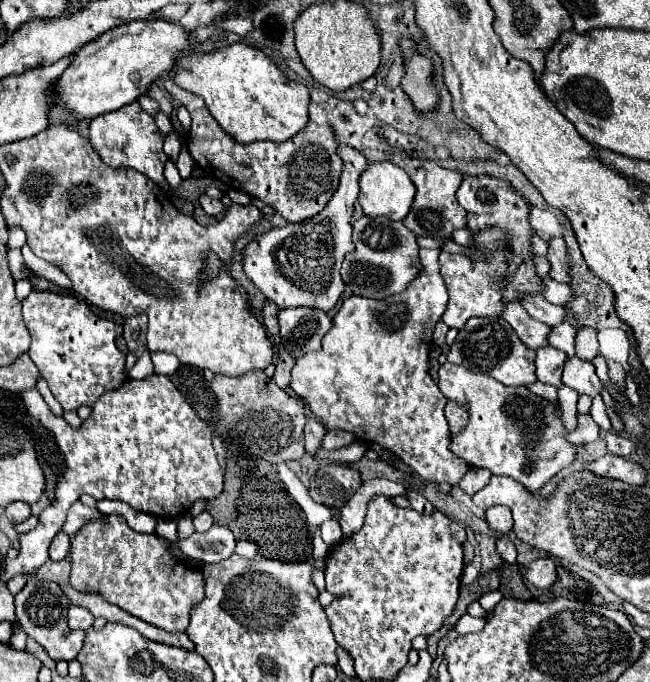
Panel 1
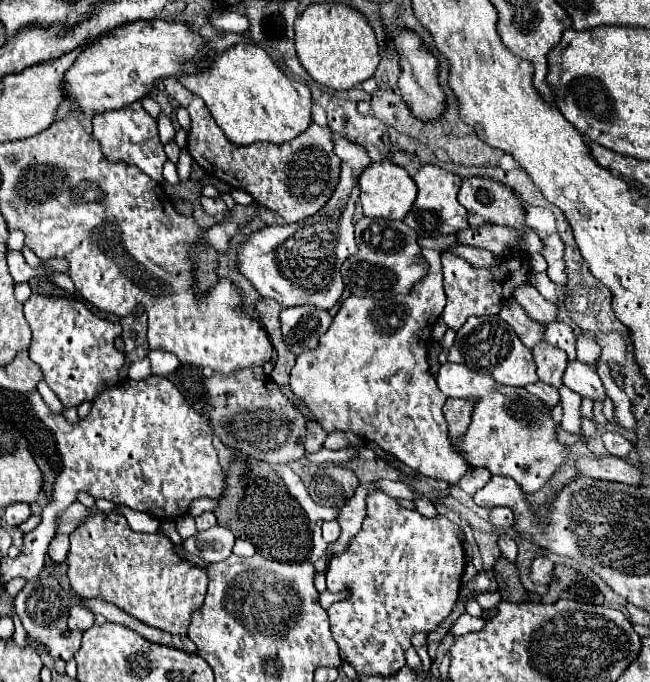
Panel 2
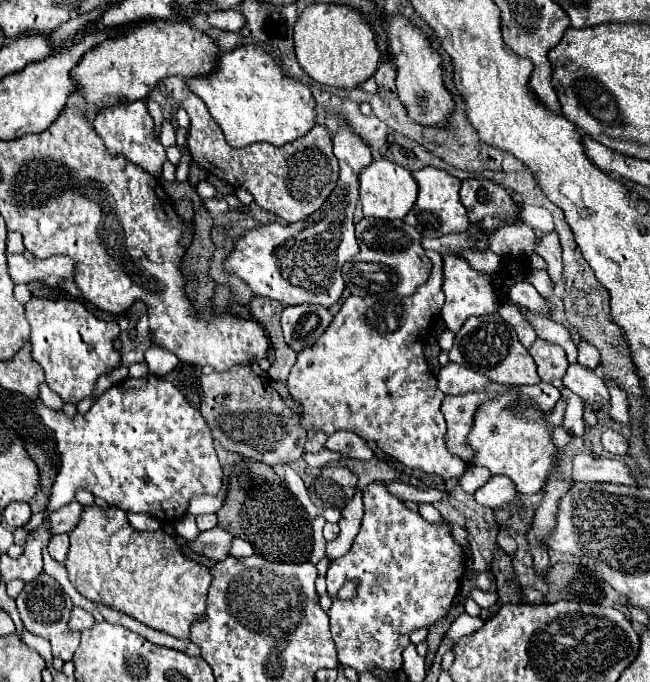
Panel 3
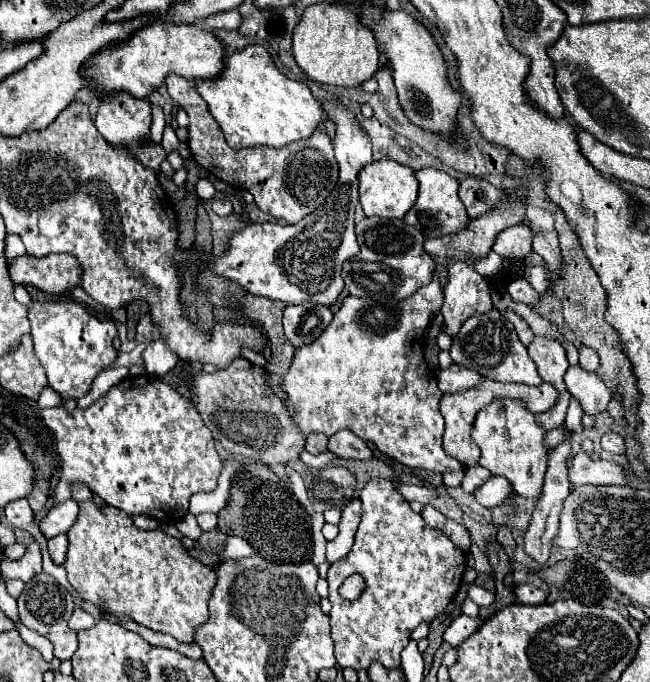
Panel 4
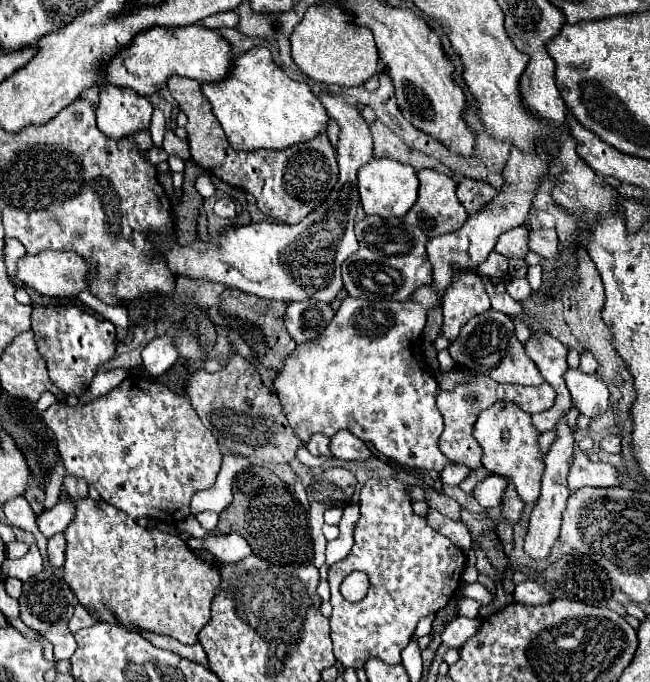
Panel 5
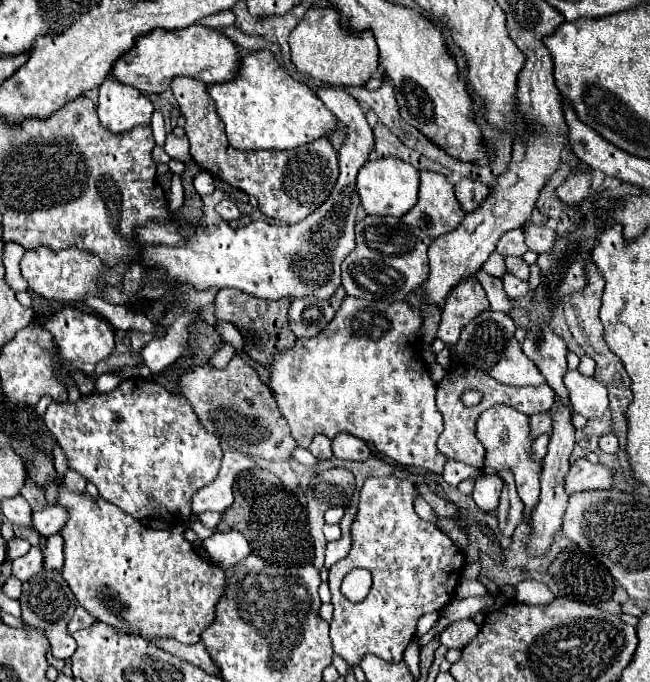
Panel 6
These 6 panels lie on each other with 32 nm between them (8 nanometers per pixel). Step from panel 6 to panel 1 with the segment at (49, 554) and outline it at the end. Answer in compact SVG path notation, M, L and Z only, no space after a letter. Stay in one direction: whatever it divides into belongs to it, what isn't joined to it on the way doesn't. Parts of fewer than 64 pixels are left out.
M58 532L50 544L50 558L52 560L64 560L70 550L70 538L64 532Z

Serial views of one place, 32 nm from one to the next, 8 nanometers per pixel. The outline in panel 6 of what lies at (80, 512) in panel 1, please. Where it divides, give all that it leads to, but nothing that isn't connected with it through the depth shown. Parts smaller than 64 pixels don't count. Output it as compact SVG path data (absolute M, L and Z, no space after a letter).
M46 506L40 512L32 512L32 526L42 534L42 536L52 536L60 532L64 526L64 520L68 518L68 512L60 506Z

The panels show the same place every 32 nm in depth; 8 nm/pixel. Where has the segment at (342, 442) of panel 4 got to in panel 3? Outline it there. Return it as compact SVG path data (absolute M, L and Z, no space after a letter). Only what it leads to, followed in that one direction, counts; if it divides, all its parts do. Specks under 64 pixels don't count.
M342 430L342 432L334 432L332 436L328 436L326 448L332 452L340 452L346 458L358 458L358 460L370 460L374 454L372 450L366 446L364 440L360 440L354 432Z

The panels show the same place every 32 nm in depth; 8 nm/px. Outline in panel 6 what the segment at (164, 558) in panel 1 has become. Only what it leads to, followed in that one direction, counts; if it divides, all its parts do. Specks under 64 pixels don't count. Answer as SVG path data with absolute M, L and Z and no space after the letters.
M6 432L6 434L10 436L10 446L12 446L12 450L24 460L26 470L28 470L28 478L30 478L40 490L44 490L44 488L46 488L48 484L52 484L52 482L58 484L56 504L68 510L68 522L66 522L66 524L62 526L62 530L60 530L60 534L62 534L62 538L64 538L64 566L62 568L62 576L64 576L64 580L70 584L70 590L74 592L74 596L76 596L76 600L80 602L80 606L82 606L84 610L88 610L98 622L104 622L104 624L108 624L108 626L112 626L112 628L116 628L116 630L120 630L120 632L124 632L124 634L138 634L138 636L142 636L142 638L146 638L146 640L176 638L178 642L184 642L184 644L196 644L196 642L200 640L202 630L208 628L208 626L214 622L214 618L216 618L216 610L214 610L214 608L216 608L220 596L224 594L224 582L226 582L224 570L222 570L220 566L216 566L214 562L210 562L210 560L206 560L206 558L200 558L200 556L196 554L194 546L184 538L184 530L186 530L184 526L174 526L174 528L168 528L168 530L152 530L152 528L144 526L140 520L132 518L130 514L126 514L124 510L120 510L118 506L114 506L112 502L108 502L108 500L104 500L104 498L100 498L100 496L98 496L98 498L92 498L92 496L86 494L86 492L84 492L84 494L78 494L78 492L68 490L68 488L64 486L64 478L56 478L54 462L52 462L52 458L50 458L48 454L44 454L42 450L38 450L38 448L32 444L32 440L28 440L22 432L18 432L18 434Z

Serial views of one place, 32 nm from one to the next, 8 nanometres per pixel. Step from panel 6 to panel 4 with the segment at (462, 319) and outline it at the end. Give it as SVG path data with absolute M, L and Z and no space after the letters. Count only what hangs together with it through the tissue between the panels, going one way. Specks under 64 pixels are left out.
M456 260L448 262L448 284L444 288L444 332L456 336L460 326L474 314L492 310L492 298L488 280L480 276L472 266Z

